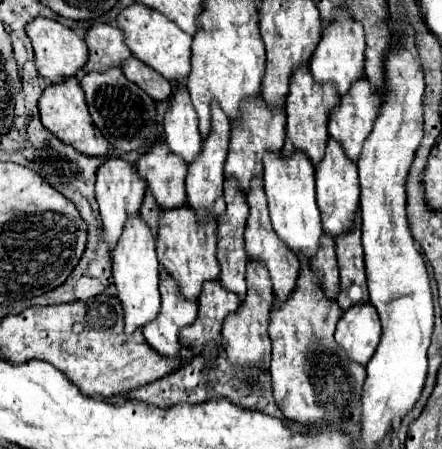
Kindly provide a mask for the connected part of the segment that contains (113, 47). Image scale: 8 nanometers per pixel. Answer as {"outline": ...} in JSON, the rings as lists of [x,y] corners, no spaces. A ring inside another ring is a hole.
{"outline":[[[96,23],[86,33],[86,45],[90,49],[90,59],[84,71],[106,71],[110,67],[120,67],[132,51],[124,41],[124,33],[118,27]],[[90,33],[90,37],[88,37]]]}

